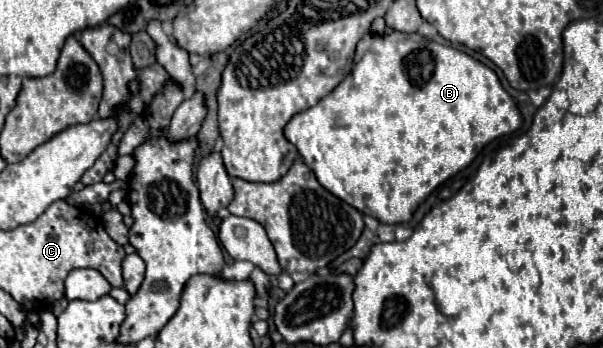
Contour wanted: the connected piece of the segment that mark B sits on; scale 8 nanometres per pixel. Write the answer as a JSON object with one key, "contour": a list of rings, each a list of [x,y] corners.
{"contour":[[[392,31],[388,35],[364,35],[356,49],[358,49],[356,51],[358,59],[356,59],[352,71],[342,81],[342,85],[338,85],[318,105],[310,107],[310,109],[306,109],[302,113],[296,113],[288,121],[288,125],[284,127],[284,135],[298,149],[299,155],[304,159],[304,163],[314,171],[316,179],[320,181],[320,185],[324,189],[328,189],[332,195],[336,195],[338,199],[346,201],[348,205],[356,207],[360,213],[372,215],[372,217],[380,219],[380,223],[408,223],[412,219],[416,207],[436,189],[440,188],[442,183],[445,183],[445,181],[449,180],[459,171],[468,167],[476,159],[476,155],[490,141],[494,141],[494,139],[498,139],[502,135],[510,135],[510,133],[514,133],[522,125],[520,111],[518,111],[516,103],[512,101],[512,97],[500,85],[500,79],[496,77],[496,73],[490,67],[486,67],[484,63],[472,59],[470,55],[466,55],[466,53],[462,53],[462,51],[450,47],[450,45],[440,45],[440,43],[428,41],[428,39],[424,39],[424,37],[416,35],[416,33],[408,35],[408,33]]]}

